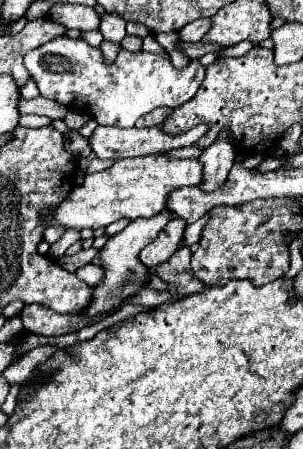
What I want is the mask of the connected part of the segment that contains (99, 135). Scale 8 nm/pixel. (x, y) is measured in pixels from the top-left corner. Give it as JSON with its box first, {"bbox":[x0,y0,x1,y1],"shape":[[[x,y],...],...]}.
{"bbox":[89,125,209,159],"shape":[[[99,125],[93,135],[89,137],[89,145],[93,149],[93,153],[99,159],[125,159],[125,157],[141,157],[141,155],[153,155],[153,153],[161,153],[161,151],[169,151],[169,149],[177,149],[177,147],[189,147],[193,145],[209,127],[207,125],[197,125],[193,129],[189,129],[187,133],[181,135],[167,135],[163,133],[159,127],[147,127],[147,129],[119,129],[119,127],[107,127],[107,125]]]}

